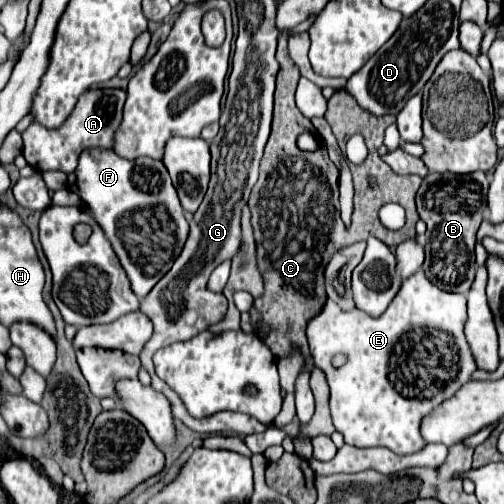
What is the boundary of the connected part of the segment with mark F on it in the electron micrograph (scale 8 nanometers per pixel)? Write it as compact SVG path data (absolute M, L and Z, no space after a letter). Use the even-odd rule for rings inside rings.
M87 149L79 155L79 165L75 169L75 191L93 211L95 221L105 231L111 241L123 271L129 277L131 289L139 299L143 299L155 283L169 271L171 263L183 249L183 243L189 233L189 223L183 215L183 207L179 203L177 191L171 183L171 177L161 161L151 157L139 157L135 161L119 157L113 149Z

